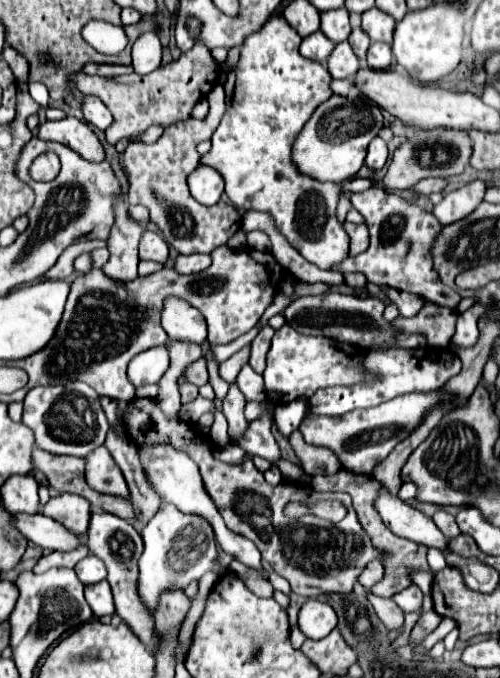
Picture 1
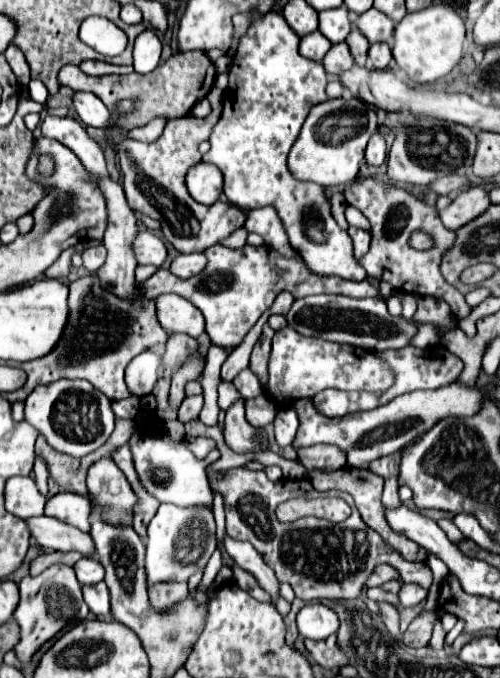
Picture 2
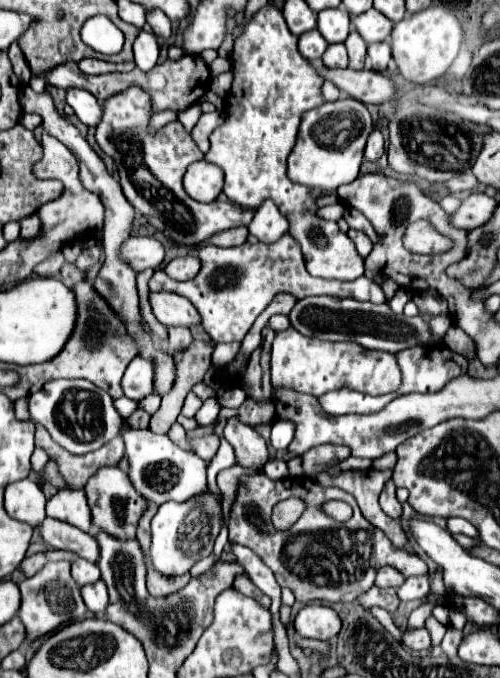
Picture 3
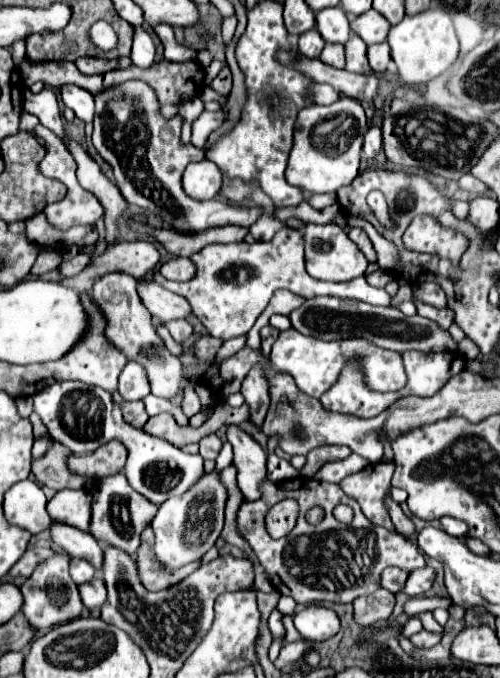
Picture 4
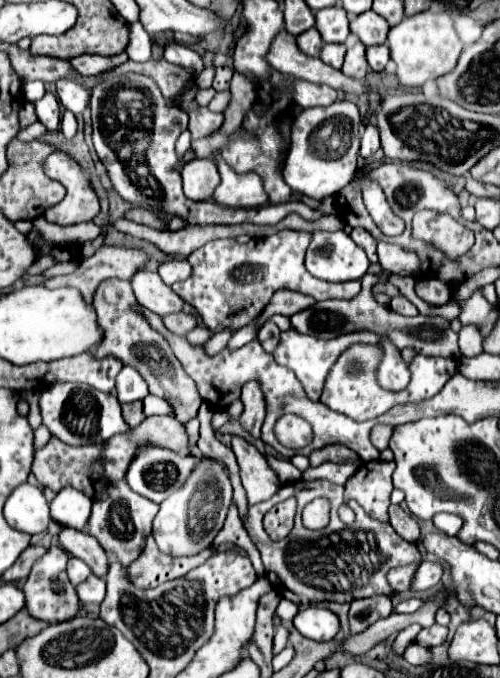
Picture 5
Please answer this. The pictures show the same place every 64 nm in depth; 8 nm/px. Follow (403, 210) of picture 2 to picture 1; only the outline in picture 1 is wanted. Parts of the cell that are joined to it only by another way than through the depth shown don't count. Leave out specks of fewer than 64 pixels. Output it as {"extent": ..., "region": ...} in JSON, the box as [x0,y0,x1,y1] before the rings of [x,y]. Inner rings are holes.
{"extent":[332,186,460,308],"region":[[[372,186],[370,190],[352,194],[350,202],[366,220],[366,226],[370,230],[370,246],[360,256],[346,258],[340,264],[332,266],[332,270],[342,274],[360,272],[372,284],[386,284],[396,290],[412,292],[440,306],[454,308],[460,302],[458,292],[444,286],[438,278],[438,272],[432,266],[430,246],[436,234],[440,232],[442,224],[430,212],[420,210],[418,206],[402,200],[392,192],[386,192],[380,186]]]}

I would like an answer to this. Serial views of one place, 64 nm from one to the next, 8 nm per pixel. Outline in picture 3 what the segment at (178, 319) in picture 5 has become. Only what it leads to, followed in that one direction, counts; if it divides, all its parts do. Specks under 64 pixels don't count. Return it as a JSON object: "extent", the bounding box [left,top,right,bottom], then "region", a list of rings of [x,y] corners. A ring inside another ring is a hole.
{"extent":[168,328,192,356],"region":[[[172,328],[168,330],[168,354],[176,356],[178,350],[186,350],[188,344],[192,344],[192,332],[188,328]]]}

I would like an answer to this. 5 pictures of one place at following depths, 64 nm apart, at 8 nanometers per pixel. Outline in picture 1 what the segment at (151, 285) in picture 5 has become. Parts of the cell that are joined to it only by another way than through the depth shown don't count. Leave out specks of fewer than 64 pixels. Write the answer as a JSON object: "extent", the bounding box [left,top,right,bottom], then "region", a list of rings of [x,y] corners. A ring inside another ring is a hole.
{"extent":[162,298,206,344],"region":[[[170,298],[164,302],[162,328],[170,340],[184,340],[202,344],[206,342],[206,320],[204,316],[180,298]]]}

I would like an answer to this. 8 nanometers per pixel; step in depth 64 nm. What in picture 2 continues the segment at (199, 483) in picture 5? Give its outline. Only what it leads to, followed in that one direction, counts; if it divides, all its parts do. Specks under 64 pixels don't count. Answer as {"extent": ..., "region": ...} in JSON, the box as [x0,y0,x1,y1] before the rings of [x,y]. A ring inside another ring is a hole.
{"extent":[146,504,216,584],"region":[[[162,504],[148,524],[146,536],[146,584],[186,582],[198,570],[204,570],[216,550],[216,524],[208,508],[178,508]]]}

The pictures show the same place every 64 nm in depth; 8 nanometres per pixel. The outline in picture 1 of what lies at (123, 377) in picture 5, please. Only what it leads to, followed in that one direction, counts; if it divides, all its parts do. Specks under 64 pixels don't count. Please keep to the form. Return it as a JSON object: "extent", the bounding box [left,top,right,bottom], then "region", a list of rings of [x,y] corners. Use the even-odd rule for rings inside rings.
{"extent":[128,346,170,386],"region":[[[166,346],[144,350],[128,364],[128,378],[134,386],[158,382],[168,370],[168,364],[170,364],[170,356]]]}

